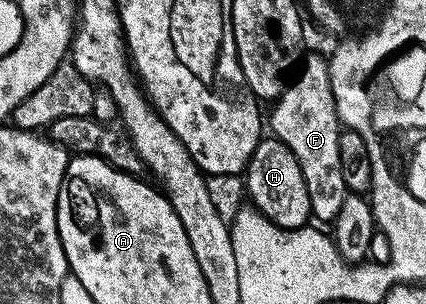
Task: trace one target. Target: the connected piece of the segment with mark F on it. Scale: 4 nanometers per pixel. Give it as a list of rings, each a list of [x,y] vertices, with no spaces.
[[[323,56],[313,57],[298,75],[297,81],[290,80],[281,96],[272,102],[273,114],[268,114],[267,125],[272,136],[288,147],[291,155],[299,159],[303,179],[307,183],[307,195],[311,199],[313,217],[316,220],[332,223],[337,220],[339,211],[343,211],[343,199],[347,190],[343,183],[341,166],[341,148],[339,139],[343,126],[337,116],[333,88],[329,78],[329,62]]]

